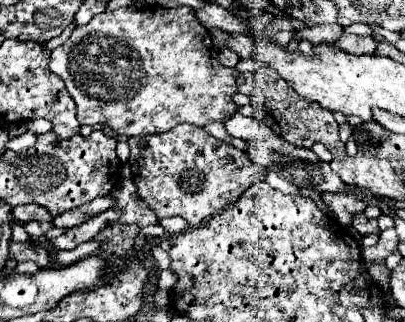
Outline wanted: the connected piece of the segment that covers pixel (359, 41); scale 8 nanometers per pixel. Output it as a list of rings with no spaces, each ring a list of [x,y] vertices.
[[[344,32],[342,38],[334,46],[342,48],[346,52],[352,52],[352,54],[374,54],[378,44],[372,36],[356,36],[356,34]]]

